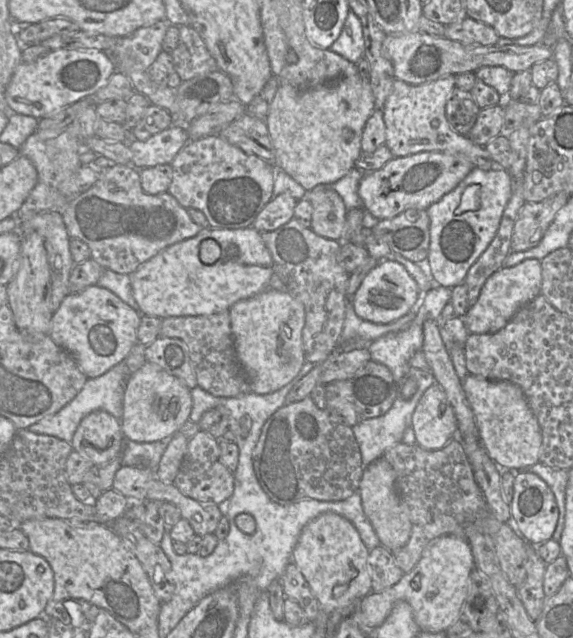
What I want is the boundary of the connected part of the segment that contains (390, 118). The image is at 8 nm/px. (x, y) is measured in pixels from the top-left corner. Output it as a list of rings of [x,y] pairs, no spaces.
[[[445,75],[432,82],[410,84],[395,79],[390,95],[382,109],[386,126],[385,145],[394,158],[420,152],[462,154],[484,171],[493,169],[493,159],[485,146],[474,143],[468,136],[455,132],[446,118],[446,103],[455,89],[456,75]]]

